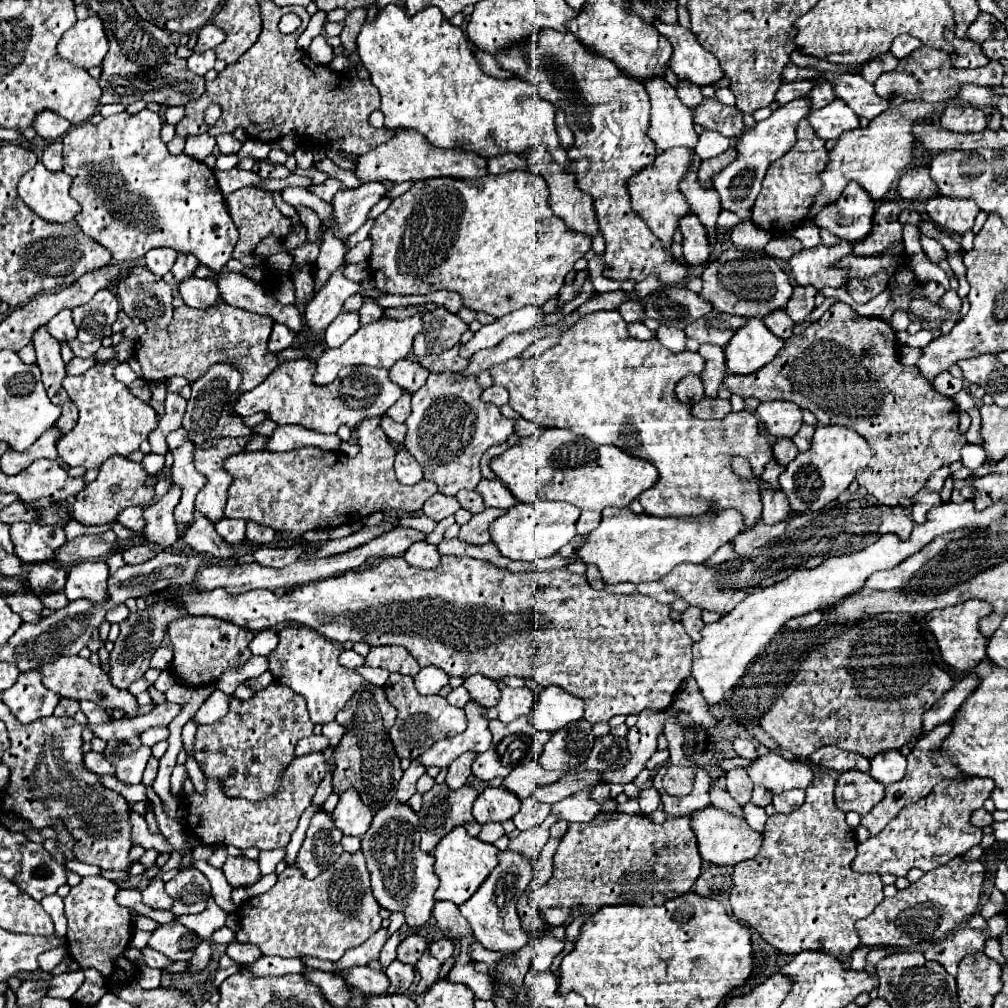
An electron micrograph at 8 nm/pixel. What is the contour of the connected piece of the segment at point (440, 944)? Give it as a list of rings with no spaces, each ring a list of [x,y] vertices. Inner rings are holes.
[[[440,939],[440,941],[436,941],[436,943],[430,945],[430,955],[436,957],[440,963],[444,963],[452,953],[454,953],[454,947],[446,939]]]

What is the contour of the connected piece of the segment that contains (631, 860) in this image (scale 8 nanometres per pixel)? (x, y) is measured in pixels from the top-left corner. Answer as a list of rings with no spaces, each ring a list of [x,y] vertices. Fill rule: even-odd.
[[[598,813],[588,823],[570,823],[554,855],[554,875],[540,889],[530,893],[532,905],[544,919],[556,927],[566,925],[574,913],[596,913],[604,905],[660,905],[668,899],[682,897],[692,891],[694,881],[702,871],[696,833],[688,817],[672,817],[664,823],[654,823],[648,815]]]

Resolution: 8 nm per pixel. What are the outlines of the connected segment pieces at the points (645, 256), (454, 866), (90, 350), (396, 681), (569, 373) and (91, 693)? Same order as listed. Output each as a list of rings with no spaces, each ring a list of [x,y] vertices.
[[[542,31],[538,49],[532,49],[528,39],[494,57],[504,69],[516,73],[518,79],[532,81],[540,95],[554,107],[564,109],[568,127],[574,133],[574,143],[568,149],[572,161],[568,171],[576,175],[576,187],[594,201],[598,227],[606,243],[604,277],[638,283],[648,275],[656,275],[666,287],[684,285],[684,279],[690,275],[688,269],[682,269],[680,261],[662,247],[660,239],[656,239],[640,215],[632,211],[626,189],[626,179],[640,173],[656,159],[656,147],[646,135],[650,115],[646,87],[636,83],[636,79],[620,75],[614,63],[592,55],[570,33]]]
[[[464,827],[452,829],[434,849],[436,857],[436,875],[440,879],[440,887],[436,891],[438,901],[452,901],[456,905],[462,905],[468,901],[478,887],[484,883],[484,879],[492,873],[492,869],[498,865],[498,849],[490,843],[482,843],[480,839],[474,839],[466,833]]]
[[[101,340],[92,341],[88,343],[88,345],[86,345],[86,343],[80,343],[80,341],[70,341],[70,349],[72,349],[74,355],[80,357],[80,359],[92,357],[101,345]]]
[[[392,673],[386,687],[386,699],[390,701],[392,707],[396,707],[398,711],[398,719],[394,723],[394,727],[390,729],[390,739],[394,743],[396,755],[400,755],[402,759],[416,759],[418,755],[424,753],[424,749],[432,747],[436,741],[446,739],[446,737],[454,737],[458,733],[462,733],[468,725],[468,719],[464,715],[464,709],[456,709],[452,707],[444,697],[440,695],[428,695],[422,697],[416,687],[414,687],[414,679],[412,677],[404,677],[404,675],[396,675]]]
[[[596,311],[586,315],[582,323],[568,329],[560,341],[546,349],[540,357],[520,359],[514,357],[500,365],[492,367],[492,377],[496,385],[502,385],[510,393],[510,407],[518,411],[524,419],[530,419],[548,427],[570,429],[578,435],[584,435],[596,445],[608,443],[624,449],[632,457],[650,461],[658,471],[660,479],[654,487],[644,491],[638,501],[644,507],[644,513],[654,517],[698,517],[708,511],[736,509],[744,515],[744,529],[756,525],[762,517],[762,499],[760,487],[754,481],[742,479],[732,471],[732,457],[746,457],[754,475],[760,477],[766,463],[772,461],[772,445],[760,435],[758,419],[750,411],[728,413],[724,419],[696,419],[690,413],[690,405],[680,403],[674,397],[676,383],[688,373],[702,373],[704,359],[694,351],[672,353],[658,339],[638,341],[628,337],[626,321],[618,311]]]
[[[78,655],[74,657],[60,657],[52,663],[46,663],[42,667],[38,667],[40,675],[42,675],[42,685],[50,691],[54,691],[60,697],[68,697],[68,699],[88,699],[98,703],[100,707],[104,707],[106,711],[114,711],[114,709],[122,709],[124,713],[134,713],[138,709],[136,697],[128,691],[116,691],[116,687],[112,687],[112,683],[108,683],[106,673],[100,669],[100,665],[92,665],[90,659],[82,659]]]

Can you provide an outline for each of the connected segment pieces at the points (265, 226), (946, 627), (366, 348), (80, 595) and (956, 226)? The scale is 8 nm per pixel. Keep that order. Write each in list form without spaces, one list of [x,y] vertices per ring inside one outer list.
[[[244,187],[244,189],[238,189],[230,195],[226,195],[226,205],[228,205],[228,211],[230,211],[230,217],[234,219],[238,231],[240,231],[240,239],[236,243],[236,249],[234,249],[234,259],[240,259],[244,265],[248,267],[254,267],[254,265],[266,265],[266,259],[260,259],[260,257],[254,257],[252,251],[256,247],[256,243],[260,243],[260,239],[268,237],[268,235],[276,235],[280,239],[284,239],[288,233],[290,233],[290,219],[284,217],[278,207],[274,205],[274,199],[272,199],[272,193],[268,191],[260,191],[260,189],[254,189],[254,187]]]
[[[970,599],[966,603],[946,607],[946,609],[936,609],[936,611],[928,613],[926,625],[936,635],[938,647],[940,647],[942,657],[948,665],[952,665],[960,671],[970,671],[980,663],[980,659],[982,661],[986,659],[988,639],[978,631],[978,621],[990,613],[992,613],[992,605],[986,601],[980,601],[980,599]]]
[[[414,315],[414,317],[408,317],[404,321],[374,321],[366,327],[360,327],[350,339],[346,339],[344,345],[340,345],[338,349],[326,349],[322,353],[322,357],[316,361],[318,369],[314,373],[314,383],[316,385],[328,385],[336,379],[338,371],[346,365],[372,365],[372,367],[384,367],[384,369],[390,369],[396,361],[404,359],[410,349],[412,349],[412,341],[414,341],[414,335],[422,331],[422,319],[420,315]]]
[[[84,561],[70,569],[66,581],[66,597],[70,601],[88,599],[92,605],[104,605],[110,599],[108,587],[108,565],[104,561]]]
[[[936,195],[936,199],[928,199],[926,203],[926,213],[932,223],[958,235],[972,229],[978,211],[980,209],[972,203],[972,199],[948,199],[944,195]]]

